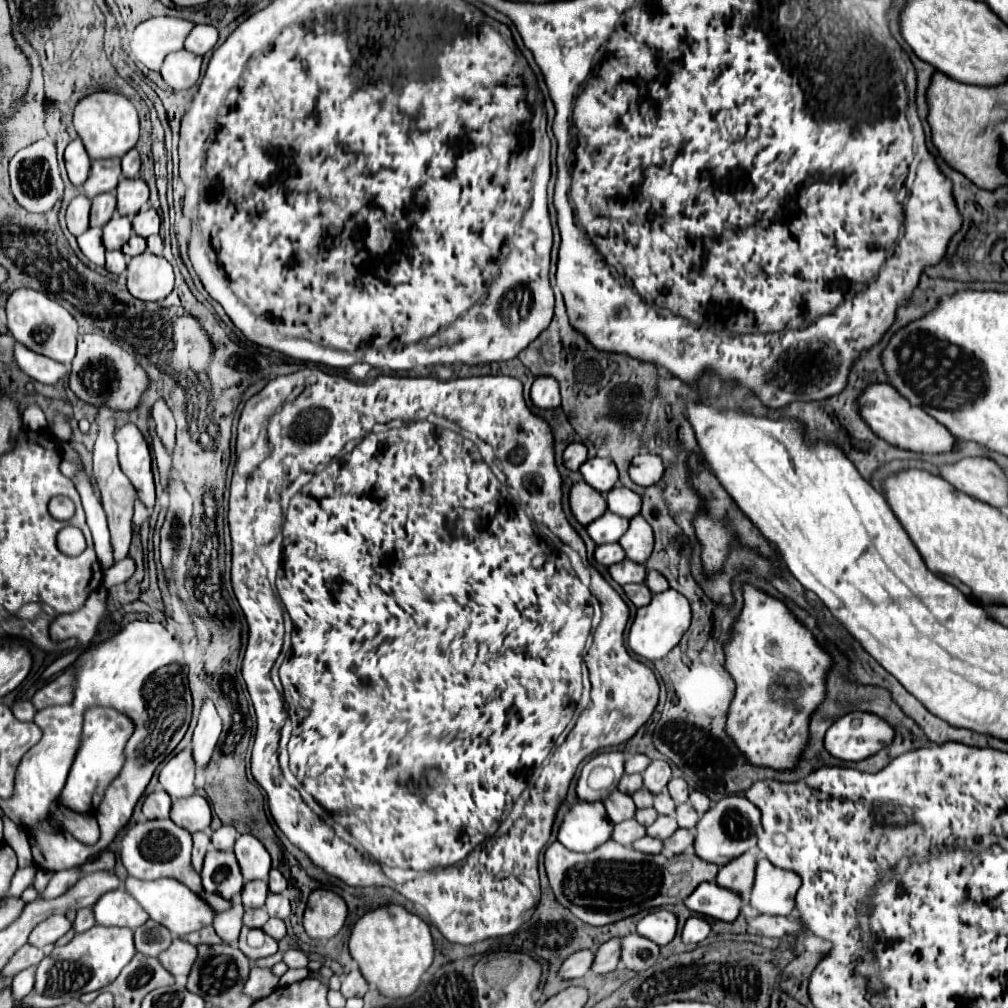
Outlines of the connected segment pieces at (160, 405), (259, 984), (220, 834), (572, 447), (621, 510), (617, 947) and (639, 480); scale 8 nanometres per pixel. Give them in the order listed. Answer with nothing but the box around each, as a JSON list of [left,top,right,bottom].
[[151,398,175,450],[245,966,279,1000],[211,826,237,850],[563,442,587,470],[607,486,641,518],[591,938,621,974],[629,454,665,486]]

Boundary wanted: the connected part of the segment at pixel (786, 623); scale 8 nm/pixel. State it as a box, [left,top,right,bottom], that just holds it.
[723,584,833,770]

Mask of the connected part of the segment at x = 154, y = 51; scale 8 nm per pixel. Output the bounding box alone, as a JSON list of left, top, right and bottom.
[133,18,193,70]

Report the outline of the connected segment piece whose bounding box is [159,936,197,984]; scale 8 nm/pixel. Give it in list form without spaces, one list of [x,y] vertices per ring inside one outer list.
[[[175,936],[169,950],[159,954],[159,960],[165,966],[165,970],[169,970],[177,978],[179,984],[183,984],[191,972],[193,962],[197,960],[197,948],[189,942],[181,942]]]

